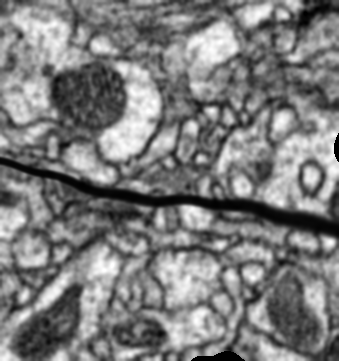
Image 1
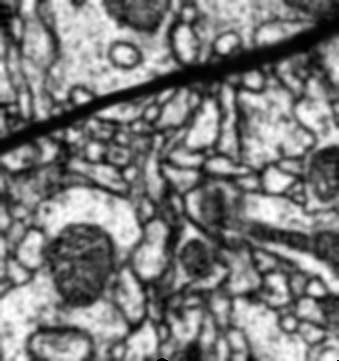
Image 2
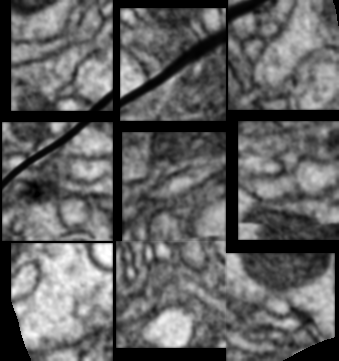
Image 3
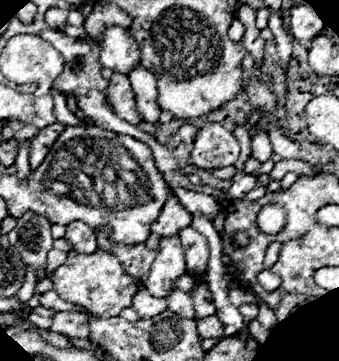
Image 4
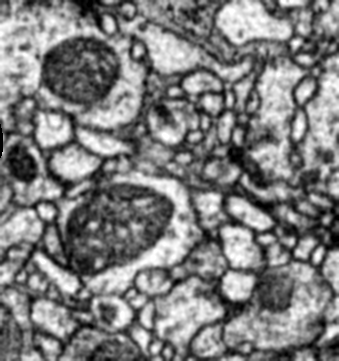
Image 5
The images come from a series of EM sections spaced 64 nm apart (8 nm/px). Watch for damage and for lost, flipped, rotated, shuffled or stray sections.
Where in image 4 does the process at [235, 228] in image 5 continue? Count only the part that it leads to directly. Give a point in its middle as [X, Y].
[168, 266]

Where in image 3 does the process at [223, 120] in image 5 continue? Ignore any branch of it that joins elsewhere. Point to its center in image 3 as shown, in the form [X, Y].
[126, 240]

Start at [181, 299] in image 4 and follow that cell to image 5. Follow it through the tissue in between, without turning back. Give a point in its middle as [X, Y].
[275, 255]

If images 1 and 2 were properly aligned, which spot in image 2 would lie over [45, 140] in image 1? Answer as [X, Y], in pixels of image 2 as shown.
[137, 297]

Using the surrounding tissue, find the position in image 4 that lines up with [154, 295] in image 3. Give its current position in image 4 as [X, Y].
[302, 146]

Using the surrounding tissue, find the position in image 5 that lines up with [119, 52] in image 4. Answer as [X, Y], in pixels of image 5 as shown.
[42, 127]

